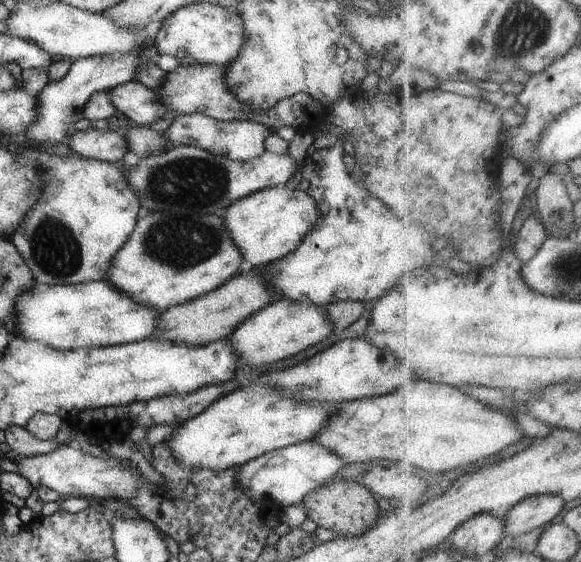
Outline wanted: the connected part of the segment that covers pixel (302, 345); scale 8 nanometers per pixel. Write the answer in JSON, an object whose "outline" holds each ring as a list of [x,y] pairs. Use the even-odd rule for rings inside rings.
{"outline":[[[287,298],[268,303],[244,319],[227,337],[242,365],[259,367],[283,361],[291,355],[319,343],[333,332],[325,308],[315,304],[292,302]]]}

